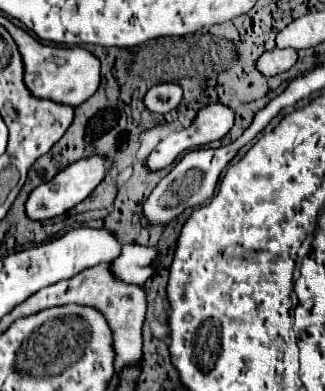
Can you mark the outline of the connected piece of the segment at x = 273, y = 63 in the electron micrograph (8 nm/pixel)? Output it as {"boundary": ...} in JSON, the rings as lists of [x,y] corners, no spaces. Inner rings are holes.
{"boundary":[[[273,49],[273,51],[263,53],[257,59],[257,69],[263,75],[273,77],[273,75],[289,71],[295,63],[297,63],[297,51],[295,49]]]}

